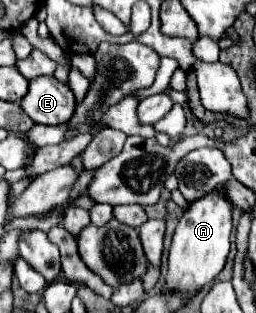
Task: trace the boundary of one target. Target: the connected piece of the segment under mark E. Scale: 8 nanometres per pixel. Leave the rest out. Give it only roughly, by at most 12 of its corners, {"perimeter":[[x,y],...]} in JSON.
{"perimeter":[[55,76],[31,80],[21,108],[35,124],[67,122],[77,100]]}

